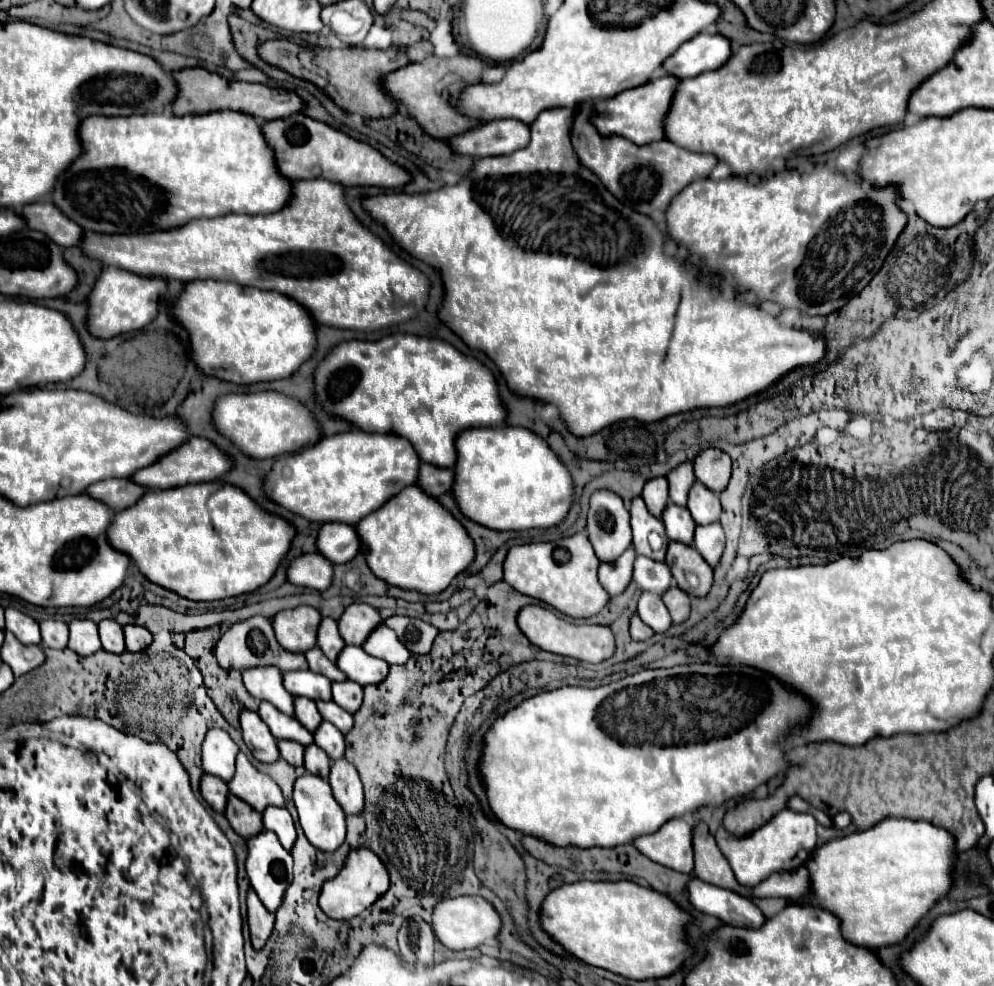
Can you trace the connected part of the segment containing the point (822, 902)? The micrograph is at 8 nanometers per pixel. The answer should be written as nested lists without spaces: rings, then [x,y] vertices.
[[[886,817],[866,831],[850,833],[842,839],[832,839],[830,843],[816,849],[816,857],[808,861],[812,879],[812,901],[820,907],[834,911],[842,921],[842,935],[856,945],[868,949],[890,947],[902,943],[908,933],[920,923],[920,919],[944,899],[954,885],[954,869],[958,863],[954,835],[940,829],[928,821],[896,819]]]

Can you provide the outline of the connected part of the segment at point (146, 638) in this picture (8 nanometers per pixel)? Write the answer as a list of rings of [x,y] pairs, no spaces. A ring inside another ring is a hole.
[[[124,625],[126,651],[142,651],[152,643],[152,635],[148,629],[140,625]]]

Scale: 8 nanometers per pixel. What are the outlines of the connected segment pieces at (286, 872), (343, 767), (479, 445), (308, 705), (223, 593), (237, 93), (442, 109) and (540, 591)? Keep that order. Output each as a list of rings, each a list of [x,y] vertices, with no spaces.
[[[262,831],[260,835],[248,839],[246,873],[248,873],[252,889],[258,893],[264,907],[270,909],[270,913],[276,913],[278,907],[282,905],[286,887],[290,885],[290,879],[294,877],[294,861],[292,861],[292,855],[282,847],[282,843],[278,843],[278,837],[272,831]]]
[[[338,759],[338,761],[332,761],[328,781],[332,787],[334,799],[338,801],[342,811],[346,815],[360,815],[364,807],[364,793],[362,793],[358,771],[346,759]]]
[[[526,427],[462,431],[456,441],[458,463],[454,497],[462,513],[496,531],[548,529],[568,517],[574,503],[574,481],[548,441]]]
[[[296,697],[294,699],[294,717],[308,729],[308,731],[316,731],[318,725],[322,723],[322,717],[318,715],[318,709],[316,709],[316,703],[312,699],[306,699],[306,697]]]
[[[226,481],[194,483],[146,493],[134,507],[114,515],[108,539],[114,549],[132,557],[134,565],[152,581],[192,601],[216,601],[252,593],[266,585],[292,547],[296,527],[280,515],[262,509],[246,491]]]
[[[182,69],[174,73],[174,79],[178,83],[178,97],[174,101],[174,113],[176,115],[204,115],[210,111],[222,111],[222,109],[232,109],[232,111],[242,111],[248,115],[254,115],[262,121],[272,121],[272,119],[284,119],[294,113],[302,113],[306,109],[304,99],[296,91],[286,91],[286,89],[272,89],[268,85],[260,83],[244,83],[244,81],[226,81],[222,75],[206,71],[206,69]]]
[[[458,53],[454,57],[430,55],[424,61],[410,63],[406,67],[400,67],[388,73],[384,77],[384,87],[400,105],[400,111],[412,113],[428,135],[438,139],[450,139],[454,135],[460,135],[460,131],[482,125],[476,119],[466,119],[452,105],[452,97],[458,95],[458,91],[464,91],[468,85],[482,81],[482,69],[484,69],[484,63],[476,55],[464,55],[464,53]]]
[[[576,533],[560,543],[528,543],[512,547],[504,561],[504,581],[516,591],[536,597],[572,617],[592,617],[610,601],[610,595],[598,581],[598,565],[600,561],[594,555],[586,533]]]

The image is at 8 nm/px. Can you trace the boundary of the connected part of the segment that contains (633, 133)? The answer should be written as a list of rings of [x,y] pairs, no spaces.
[[[662,75],[646,85],[626,89],[610,99],[600,99],[594,105],[592,123],[596,125],[596,129],[602,135],[622,135],[622,137],[628,137],[630,141],[634,141],[636,145],[660,141],[666,135],[662,131],[662,123],[666,123],[666,111],[670,111],[670,99],[674,99],[674,91],[678,89],[678,83],[682,83],[682,81],[666,79],[666,75]]]

